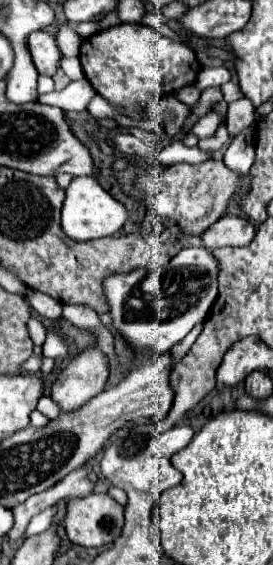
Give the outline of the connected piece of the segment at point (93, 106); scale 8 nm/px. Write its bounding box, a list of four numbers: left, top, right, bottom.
[86,94,122,118]

